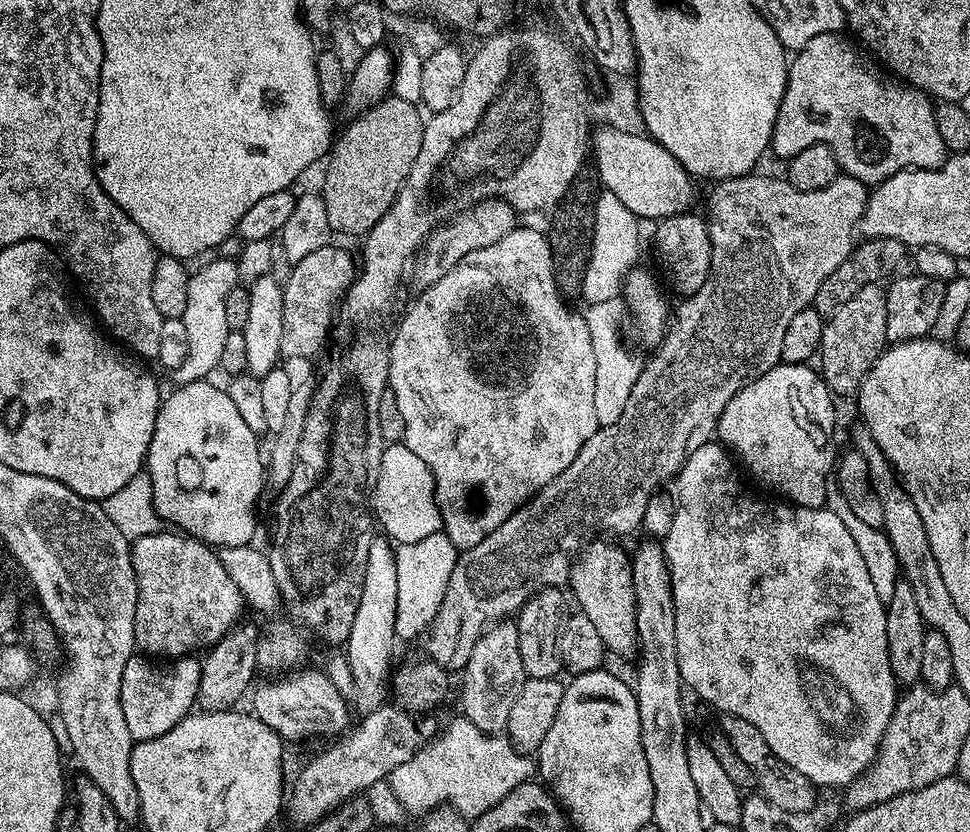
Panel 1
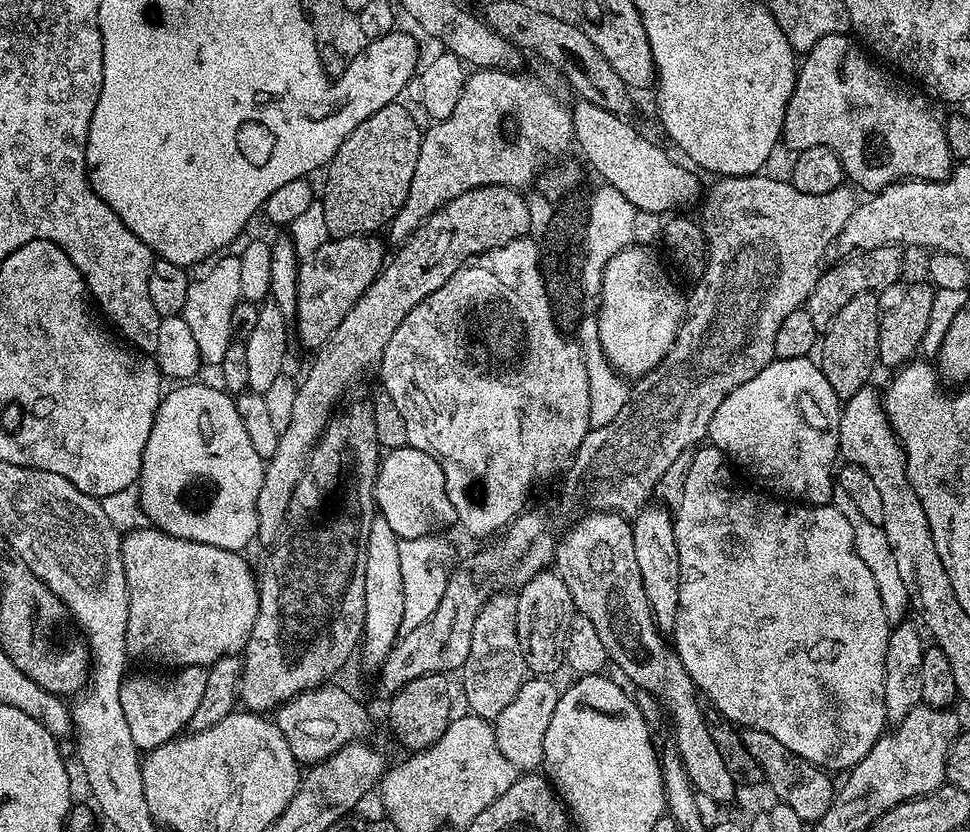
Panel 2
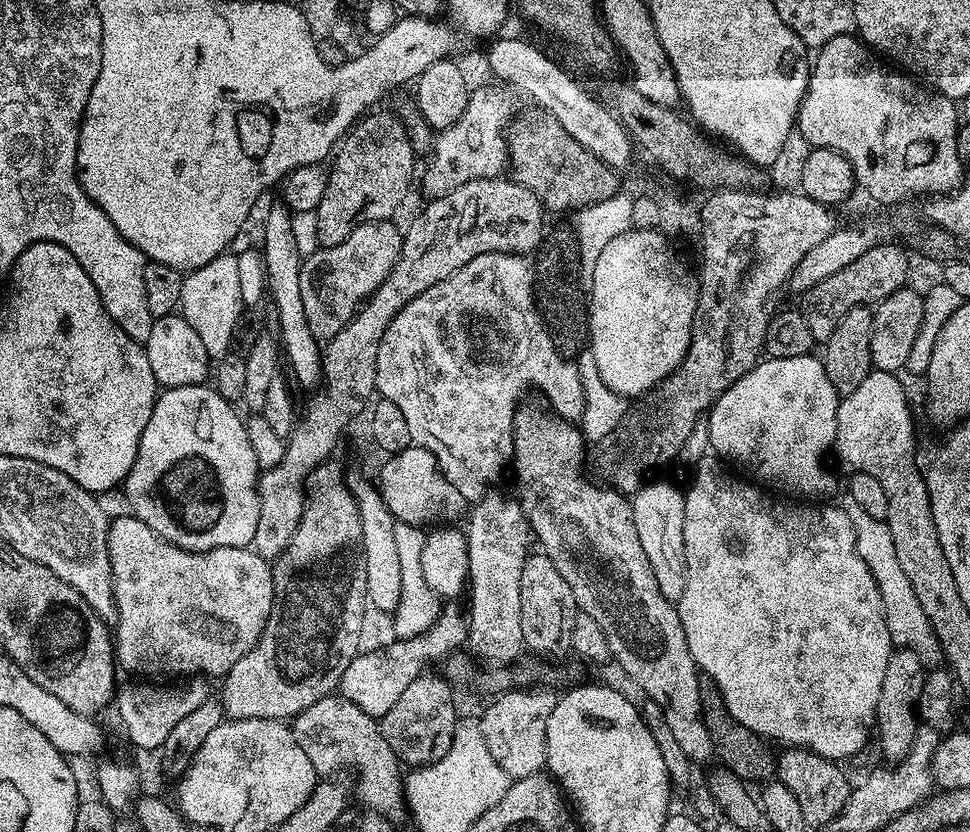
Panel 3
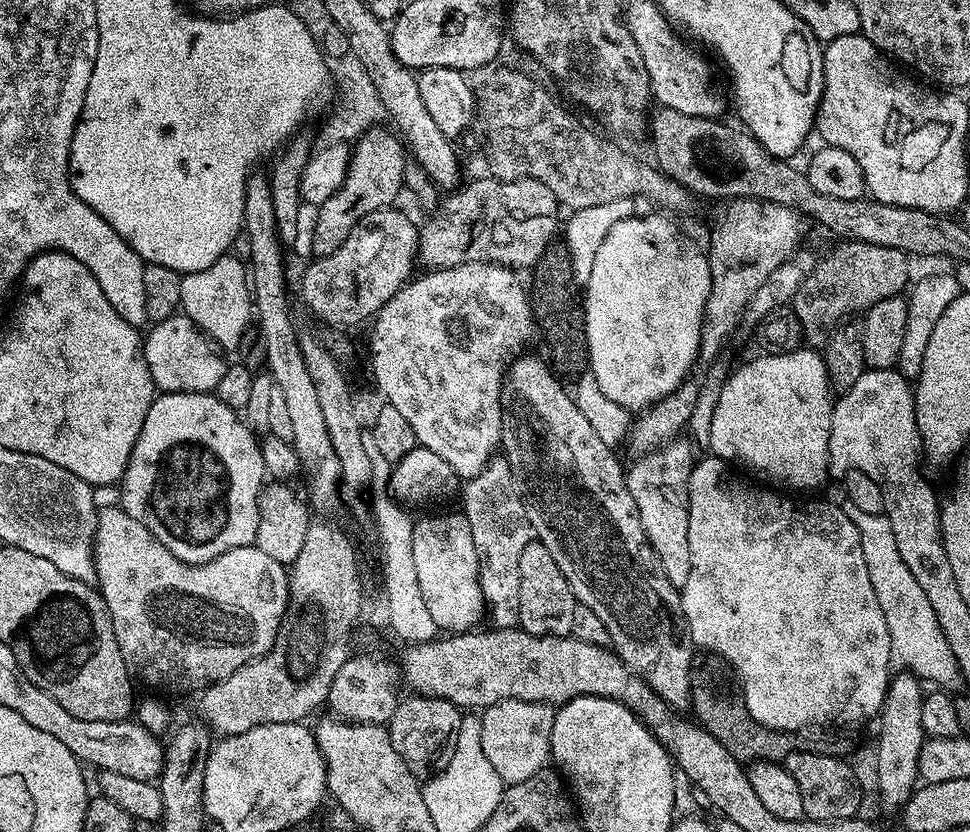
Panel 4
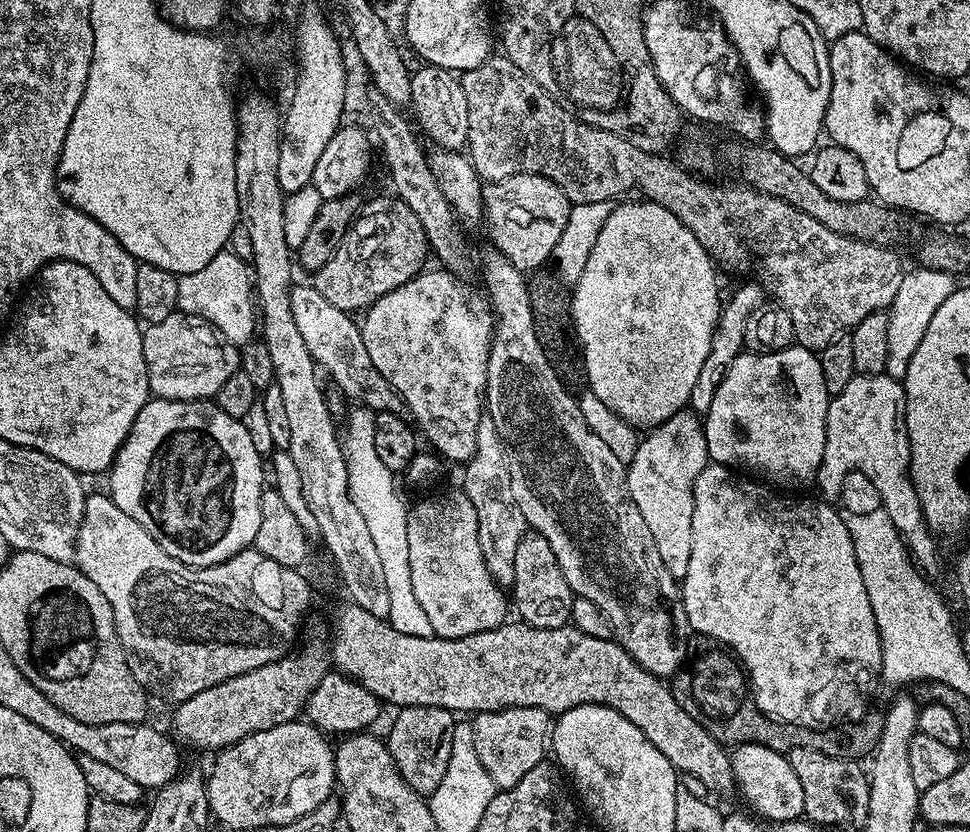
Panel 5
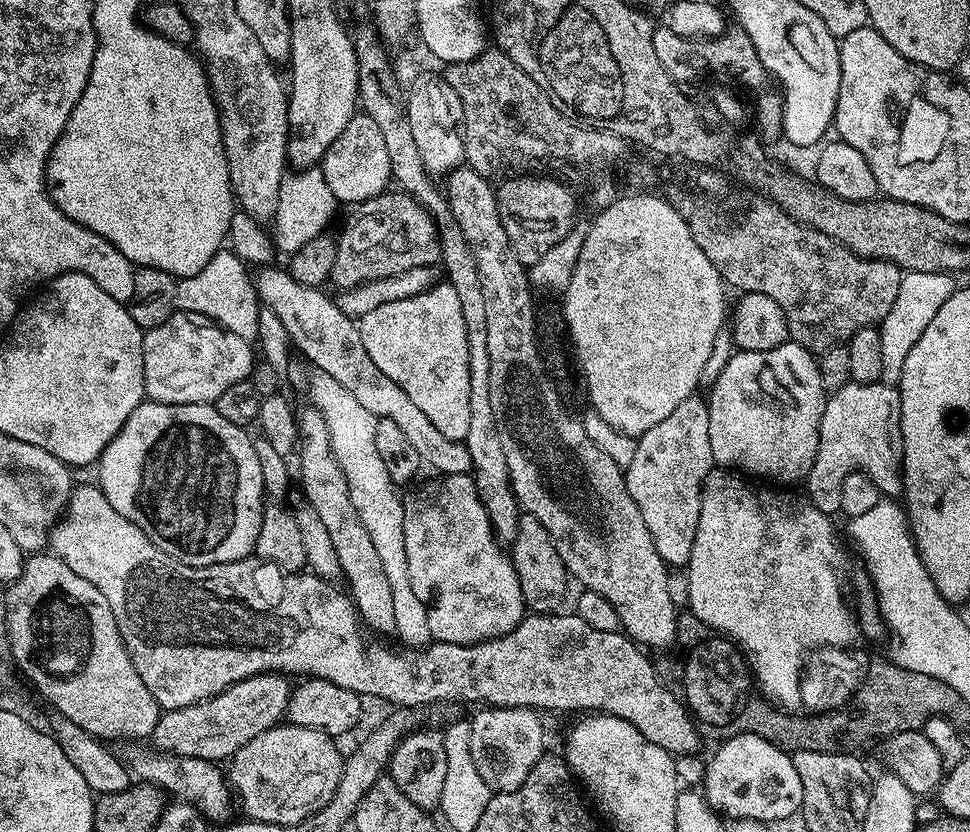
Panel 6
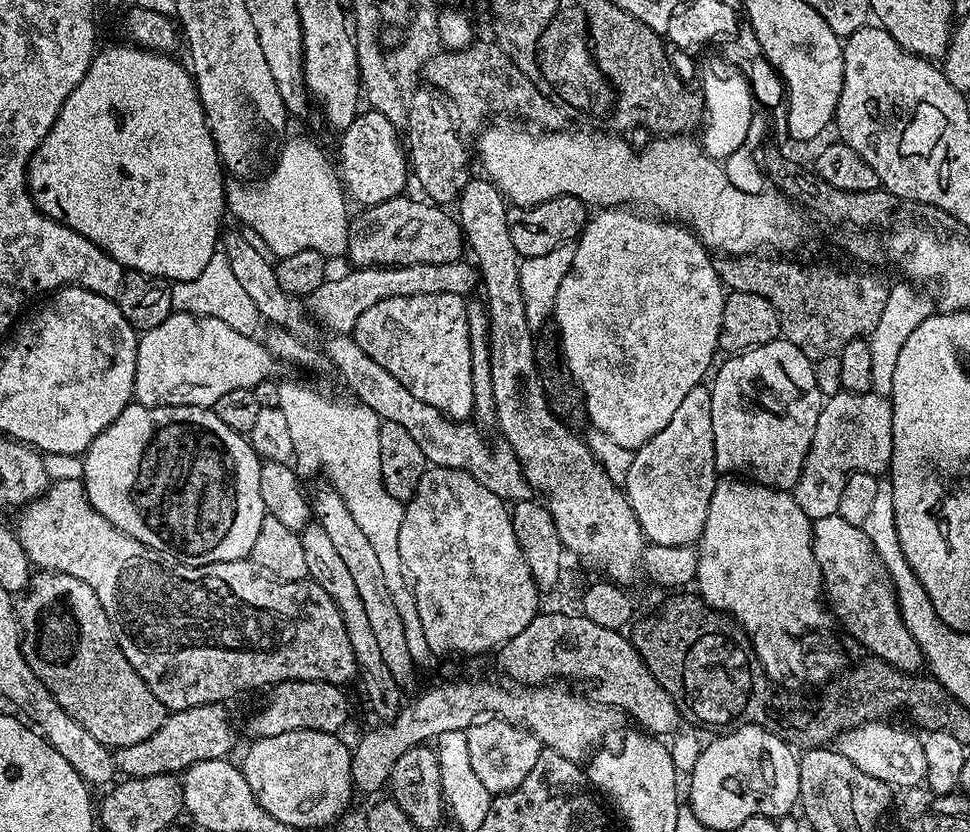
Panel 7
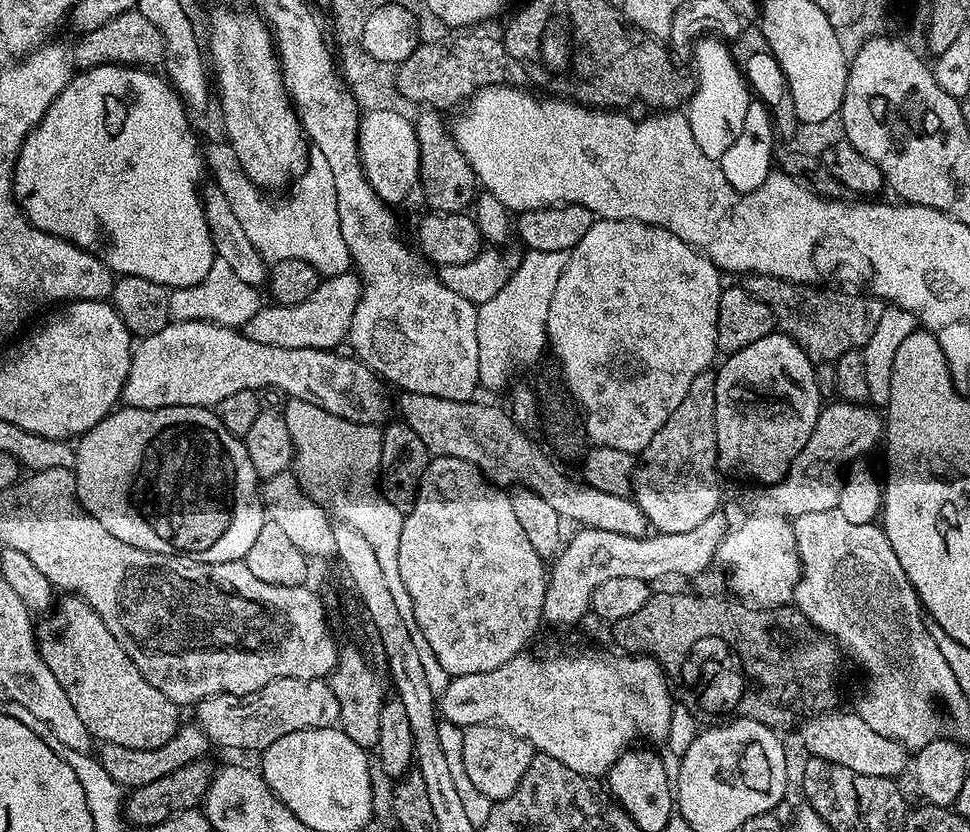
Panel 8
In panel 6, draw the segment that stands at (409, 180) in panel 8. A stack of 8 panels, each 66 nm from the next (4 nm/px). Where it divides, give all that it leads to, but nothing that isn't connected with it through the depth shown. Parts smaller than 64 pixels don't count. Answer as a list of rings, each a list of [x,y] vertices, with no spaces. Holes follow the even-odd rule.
[[[365,114],[352,116],[350,122],[346,122],[346,130],[342,130],[336,143],[328,147],[318,167],[324,173],[326,186],[330,186],[330,194],[334,194],[341,205],[359,206],[380,195],[393,179],[382,133],[374,118]]]

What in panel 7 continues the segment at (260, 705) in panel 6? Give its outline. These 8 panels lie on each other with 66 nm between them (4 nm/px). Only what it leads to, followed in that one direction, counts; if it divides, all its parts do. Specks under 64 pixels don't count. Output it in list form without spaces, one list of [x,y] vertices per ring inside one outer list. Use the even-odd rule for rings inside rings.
[[[223,703],[203,704],[172,712],[158,734],[152,734],[146,742],[134,742],[134,746],[115,749],[117,773],[137,780],[150,778],[154,774],[180,774],[198,762],[225,759],[236,740],[236,732],[224,708],[227,707]]]

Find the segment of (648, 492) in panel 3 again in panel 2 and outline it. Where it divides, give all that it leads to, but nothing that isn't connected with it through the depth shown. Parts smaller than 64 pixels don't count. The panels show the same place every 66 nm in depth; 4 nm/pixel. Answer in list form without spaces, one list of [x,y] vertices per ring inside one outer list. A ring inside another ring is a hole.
[[[645,506],[631,521],[634,555],[638,558],[638,570],[642,570],[642,586],[646,590],[646,598],[656,626],[665,634],[671,633],[676,626],[680,585],[678,546],[674,538],[673,519],[673,513],[663,506]]]

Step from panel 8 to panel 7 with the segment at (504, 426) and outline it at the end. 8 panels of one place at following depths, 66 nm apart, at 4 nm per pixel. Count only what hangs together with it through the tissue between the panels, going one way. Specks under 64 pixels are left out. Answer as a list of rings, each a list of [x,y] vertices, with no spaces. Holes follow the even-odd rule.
[[[332,334],[327,338],[329,339],[328,345],[323,345],[322,348],[323,353],[327,356],[327,363],[340,371],[341,378],[352,387],[356,394],[355,399],[370,410],[374,410],[374,414],[378,414],[381,421],[398,422],[398,426],[405,428],[414,437],[414,442],[418,442],[422,454],[426,454],[429,465],[468,472],[474,478],[478,478],[478,482],[482,482],[482,486],[486,486],[494,494],[498,494],[498,498],[505,502],[525,499],[524,468],[512,447],[505,440],[496,438],[493,444],[487,444],[483,434],[479,432],[481,429],[475,423],[451,420],[450,417],[442,415],[434,406],[422,402],[422,398],[414,398],[414,394],[410,394],[410,390],[406,390],[406,386],[402,386],[402,382],[398,382],[398,378],[394,378],[394,374],[390,374],[390,370],[382,370],[382,366],[378,366],[378,362],[374,362],[374,358],[367,356],[362,350],[362,346],[358,346],[358,342],[351,335]]]

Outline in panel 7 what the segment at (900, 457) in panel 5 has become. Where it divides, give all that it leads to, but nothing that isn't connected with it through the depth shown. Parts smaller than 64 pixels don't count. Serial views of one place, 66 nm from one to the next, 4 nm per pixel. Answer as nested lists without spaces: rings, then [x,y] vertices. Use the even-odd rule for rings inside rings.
[[[841,390],[833,397],[825,399],[822,410],[818,414],[818,426],[814,426],[814,438],[810,442],[810,450],[806,454],[806,462],[802,466],[802,474],[798,478],[794,495],[798,506],[808,515],[808,519],[836,515],[838,502],[842,498],[842,490],[846,486],[848,476],[852,472],[868,472],[879,477],[880,472],[887,473],[892,462],[894,446],[894,418],[892,402],[889,397],[871,392],[846,392]]]

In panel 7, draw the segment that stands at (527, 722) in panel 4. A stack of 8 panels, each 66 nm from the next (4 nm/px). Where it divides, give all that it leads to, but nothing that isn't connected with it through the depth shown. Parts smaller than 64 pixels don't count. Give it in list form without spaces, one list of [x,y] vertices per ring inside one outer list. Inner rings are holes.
[[[489,718],[473,724],[467,731],[466,747],[470,749],[470,767],[474,774],[482,781],[482,786],[493,794],[512,792],[530,774],[534,761],[537,760],[541,750],[541,743],[534,734],[519,724],[512,724],[508,720]]]

